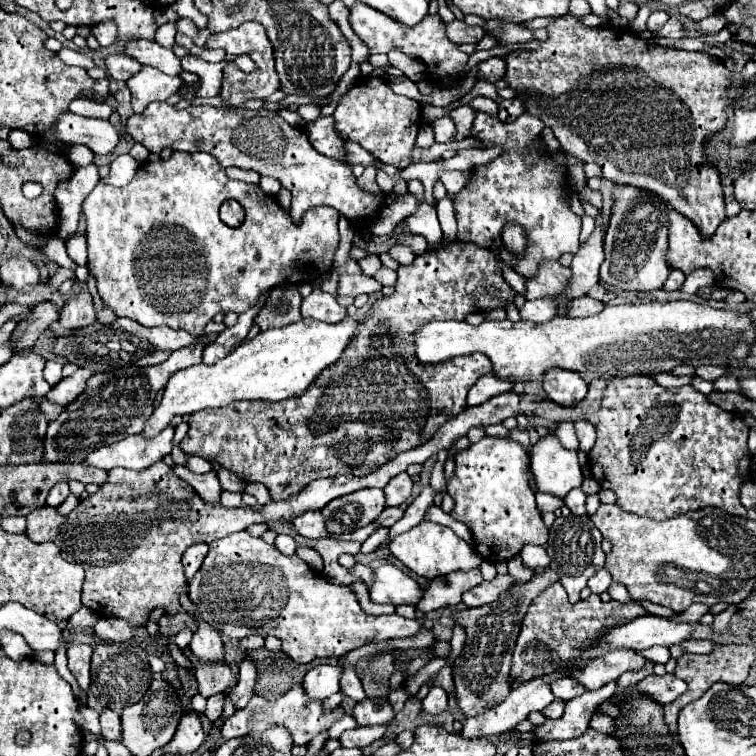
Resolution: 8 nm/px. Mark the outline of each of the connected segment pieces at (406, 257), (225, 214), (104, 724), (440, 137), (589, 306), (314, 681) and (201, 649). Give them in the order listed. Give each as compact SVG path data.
M393 246L393 248L389 250L389 256L391 256L393 260L397 260L399 264L409 264L409 262L413 262L413 258L415 258L415 254L411 252L411 248L407 248L407 246Z
M227 200L227 202L221 204L221 220L223 220L223 224L227 224L231 228L237 228L237 226L241 226L243 218L245 218L245 210L243 210L243 206L239 202Z
M103 710L99 714L99 724L101 724L101 734L107 740L119 740L121 738L121 718L113 710Z
M449 116L437 118L437 120L431 124L431 128L433 128L433 134L435 134L435 142L439 142L439 144L451 142L451 138L453 138L453 134L455 134L455 124L453 124L453 120L451 120Z
M583 296L583 298L575 298L573 304L569 306L569 316L591 316L591 314L597 314L605 308L603 302L599 300L593 300L589 296Z
M319 664L311 668L305 678L305 694L313 700L325 700L339 692L339 678L341 678L341 666L339 664Z
M201 620L197 622L197 626L199 626L199 630L189 644L191 652L203 662L225 662L223 642L221 642L219 632L213 626L209 626L207 622L201 622Z

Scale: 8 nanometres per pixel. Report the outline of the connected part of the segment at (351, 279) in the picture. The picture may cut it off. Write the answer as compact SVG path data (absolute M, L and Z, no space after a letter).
M343 274L339 276L339 288L337 288L337 296L359 296L359 294L371 294L371 292L379 292L381 284L373 278L367 278L363 274Z

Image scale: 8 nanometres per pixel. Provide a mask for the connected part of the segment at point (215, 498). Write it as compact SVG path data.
M173 466L175 474L189 482L193 486L193 490L203 498L203 502L213 502L213 504L219 504L219 498L221 498L221 484L219 484L219 478L217 478L217 472L209 472L209 474L193 474L191 470L183 468L183 466Z

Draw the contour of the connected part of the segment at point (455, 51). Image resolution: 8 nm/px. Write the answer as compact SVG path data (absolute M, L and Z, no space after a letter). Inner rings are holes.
M357 2L351 8L351 26L357 32L357 36L367 44L371 54L377 52L389 52L389 50L401 50L409 58L423 62L425 66L425 80L433 86L459 86L465 78L465 66L467 66L467 54L459 50L457 44L453 44L445 34L445 22L439 14L431 16L427 14L417 26L401 26L401 22L393 22L393 18L381 14L379 10L373 10L361 2Z

